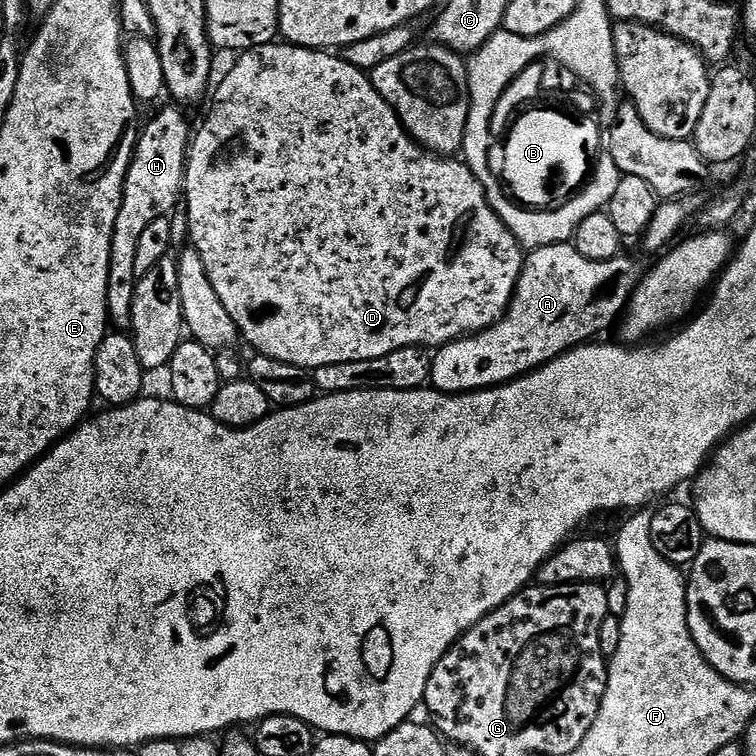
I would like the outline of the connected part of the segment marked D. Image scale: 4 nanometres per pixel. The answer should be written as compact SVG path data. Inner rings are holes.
M273 42L257 48L250 48L237 60L240 61L225 74L224 81L216 88L217 104L209 110L204 125L197 132L195 129L194 135L191 137L188 149L188 167L184 169L182 200L185 205L188 203L188 236L192 239L189 240L191 247L196 248L198 254L202 254L202 263L206 265L206 274L210 274L210 282L214 285L214 291L217 292L218 298L222 298L222 306L226 306L230 318L234 318L245 345L248 343L250 347L256 348L252 350L261 356L269 356L278 362L315 370L322 366L330 366L334 362L362 362L363 360L382 358L394 350L402 350L403 348L439 350L450 341L458 340L462 336L471 336L473 332L480 332L496 323L497 320L501 320L503 316L508 315L508 307L512 296L516 293L516 283L524 269L526 252L518 242L518 238L514 238L512 231L504 225L502 218L498 218L496 211L488 205L488 195L482 182L478 182L478 178L470 171L463 159L438 156L435 152L428 152L417 144L402 126L395 110L384 101L382 94L378 94L378 90L374 90L371 75L363 72L358 66L350 66L350 62L346 62L343 55L333 54L328 50L298 48L295 44L287 42Z

